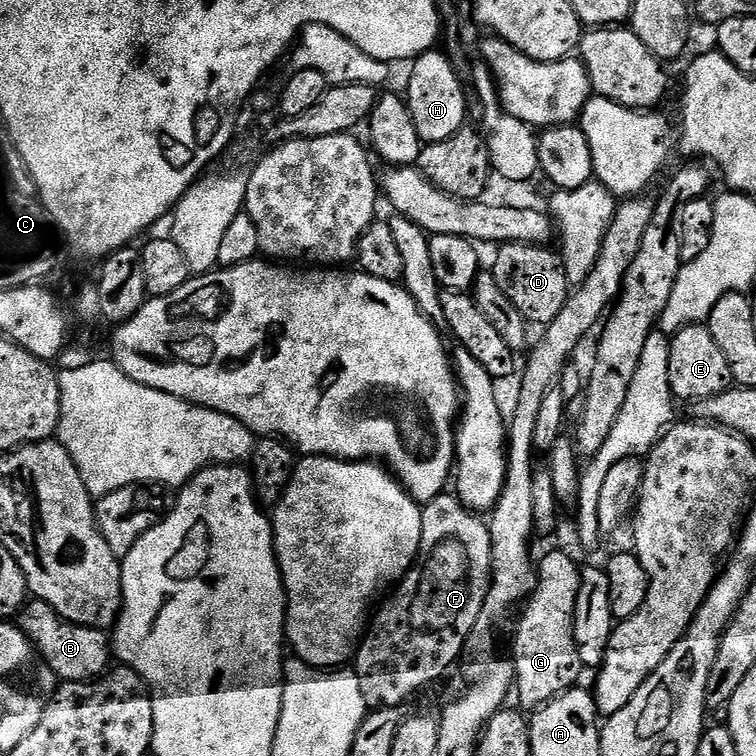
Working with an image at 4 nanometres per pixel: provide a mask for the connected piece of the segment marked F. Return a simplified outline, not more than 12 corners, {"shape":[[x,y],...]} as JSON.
{"shape":[[422,508],[416,563],[354,657],[369,709],[465,655],[492,585],[487,523]]}

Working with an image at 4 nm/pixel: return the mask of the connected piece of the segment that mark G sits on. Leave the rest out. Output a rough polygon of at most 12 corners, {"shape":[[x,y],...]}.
{"shape":[[539,557],[514,692],[543,708],[579,681],[581,565]]}

